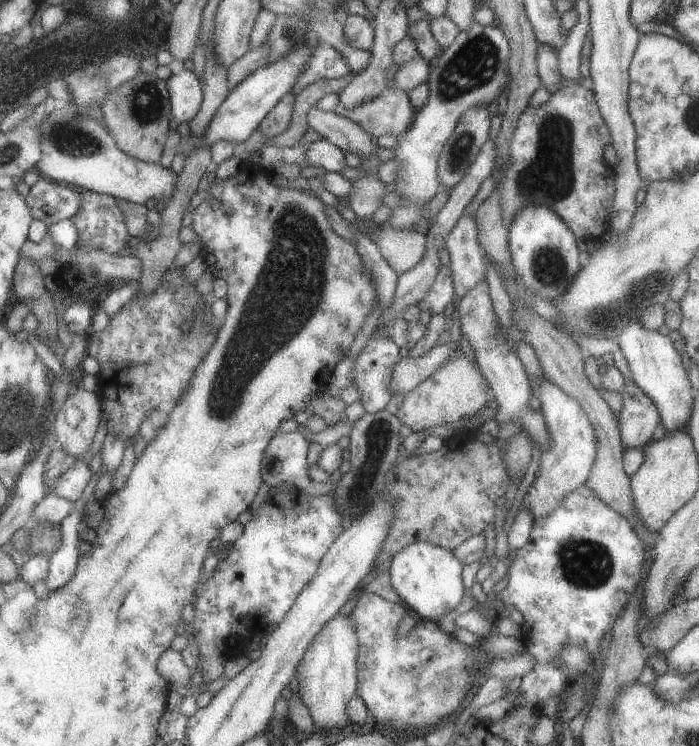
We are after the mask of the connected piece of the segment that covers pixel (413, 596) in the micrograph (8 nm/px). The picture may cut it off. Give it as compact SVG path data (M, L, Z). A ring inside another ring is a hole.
M413 540L391 558L388 572L393 591L401 598L409 613L415 619L436 622L454 610L463 597L462 568L452 551L431 542Z

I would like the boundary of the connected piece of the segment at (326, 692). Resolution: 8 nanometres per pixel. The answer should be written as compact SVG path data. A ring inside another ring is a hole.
M336 613L319 628L319 632L309 642L305 654L297 662L295 674L298 690L296 694L309 710L309 716L316 729L341 730L350 723L345 714L345 706L356 692L357 646L359 644L357 644L353 622L349 620L349 616Z

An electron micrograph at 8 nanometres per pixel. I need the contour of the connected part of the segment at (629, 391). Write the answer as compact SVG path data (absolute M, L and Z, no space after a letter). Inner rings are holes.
M631 380L623 382L619 393L622 406L615 418L623 449L643 446L659 425L657 408Z

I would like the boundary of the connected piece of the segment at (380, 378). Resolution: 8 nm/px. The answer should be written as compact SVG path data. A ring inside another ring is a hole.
M373 332L366 340L361 351L356 355L350 370L349 380L350 384L357 388L359 402L363 406L364 412L378 412L384 409L390 400L391 370L399 362L399 350L399 347L389 337L383 338L383 336ZM387 382L389 382L389 386L387 386Z

